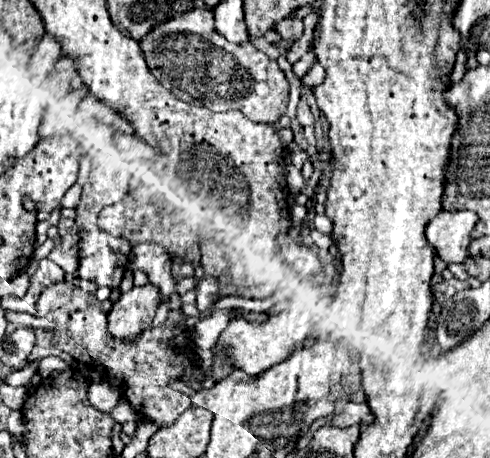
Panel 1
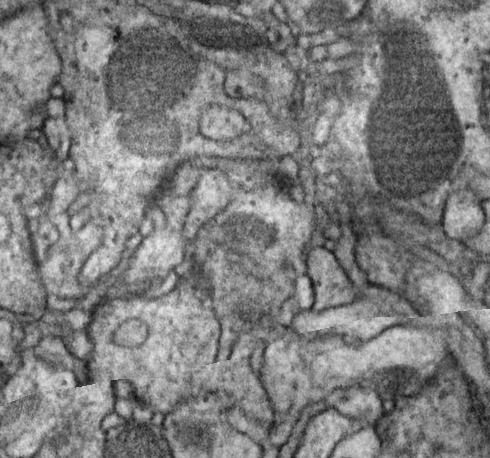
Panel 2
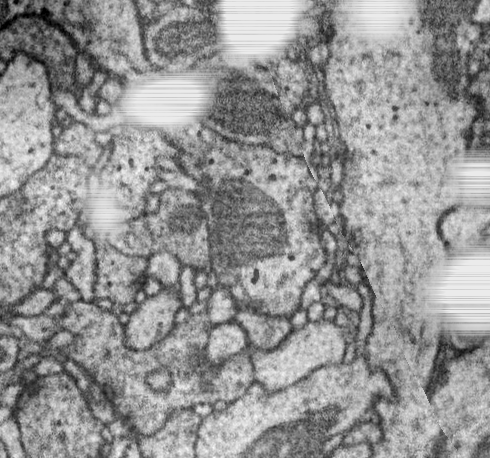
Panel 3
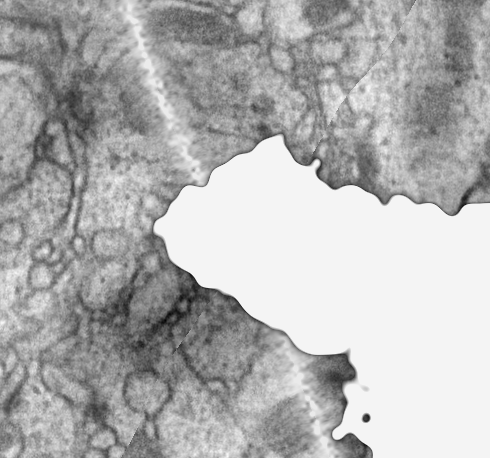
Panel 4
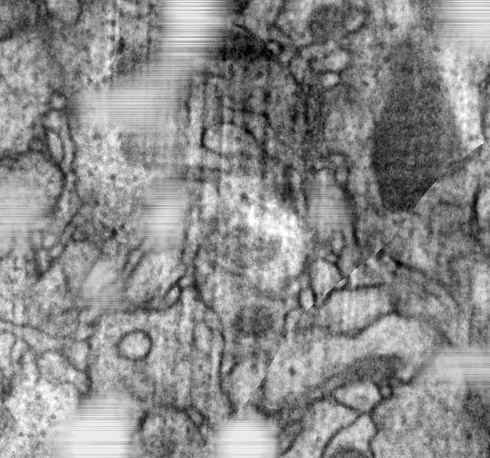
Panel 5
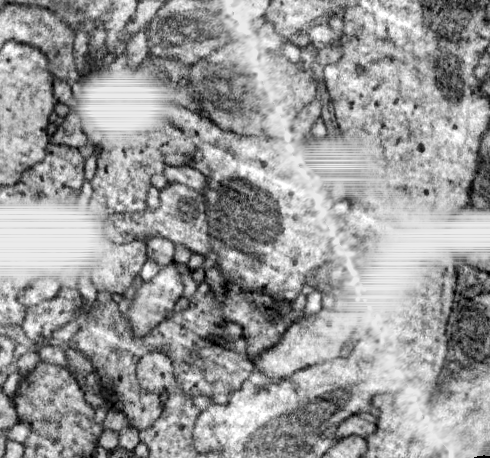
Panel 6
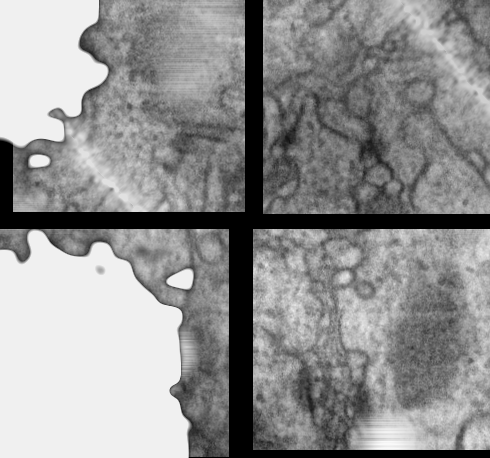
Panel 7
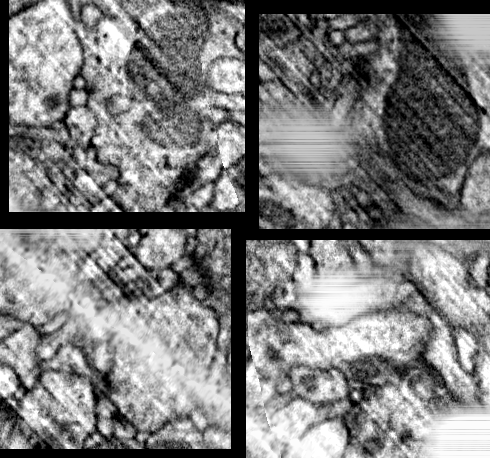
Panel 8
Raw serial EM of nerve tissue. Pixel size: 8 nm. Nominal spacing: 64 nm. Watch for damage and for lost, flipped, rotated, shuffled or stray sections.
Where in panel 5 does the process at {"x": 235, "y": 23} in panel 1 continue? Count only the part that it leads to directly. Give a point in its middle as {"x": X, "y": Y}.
{"x": 264, "y": 2}

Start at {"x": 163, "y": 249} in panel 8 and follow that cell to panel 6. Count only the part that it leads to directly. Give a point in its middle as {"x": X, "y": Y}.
{"x": 154, "y": 302}

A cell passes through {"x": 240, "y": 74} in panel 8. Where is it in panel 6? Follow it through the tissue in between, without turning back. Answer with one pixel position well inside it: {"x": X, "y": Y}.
{"x": 262, "y": 219}

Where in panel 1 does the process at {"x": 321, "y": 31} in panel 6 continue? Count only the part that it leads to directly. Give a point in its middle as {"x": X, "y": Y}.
{"x": 291, "y": 29}

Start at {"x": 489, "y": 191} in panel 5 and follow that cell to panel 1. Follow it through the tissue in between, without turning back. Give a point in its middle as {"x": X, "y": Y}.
{"x": 449, "y": 233}

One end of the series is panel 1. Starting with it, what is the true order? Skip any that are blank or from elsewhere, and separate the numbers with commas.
1, 3, 6, 4, 7, 5, 2, 8

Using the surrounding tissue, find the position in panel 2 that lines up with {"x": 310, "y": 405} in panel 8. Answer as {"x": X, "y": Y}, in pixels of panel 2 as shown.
{"x": 343, "y": 416}

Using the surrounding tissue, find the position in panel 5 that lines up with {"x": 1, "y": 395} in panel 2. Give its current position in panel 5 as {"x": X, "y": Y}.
{"x": 4, "y": 408}

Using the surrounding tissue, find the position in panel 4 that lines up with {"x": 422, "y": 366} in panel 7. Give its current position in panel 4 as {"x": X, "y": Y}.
{"x": 428, "y": 126}

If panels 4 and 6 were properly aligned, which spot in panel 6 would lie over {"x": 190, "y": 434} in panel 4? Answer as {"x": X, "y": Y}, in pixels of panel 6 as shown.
{"x": 182, "y": 451}

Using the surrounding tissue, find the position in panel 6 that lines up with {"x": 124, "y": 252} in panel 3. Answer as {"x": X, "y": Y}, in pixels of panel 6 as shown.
{"x": 120, "y": 244}

